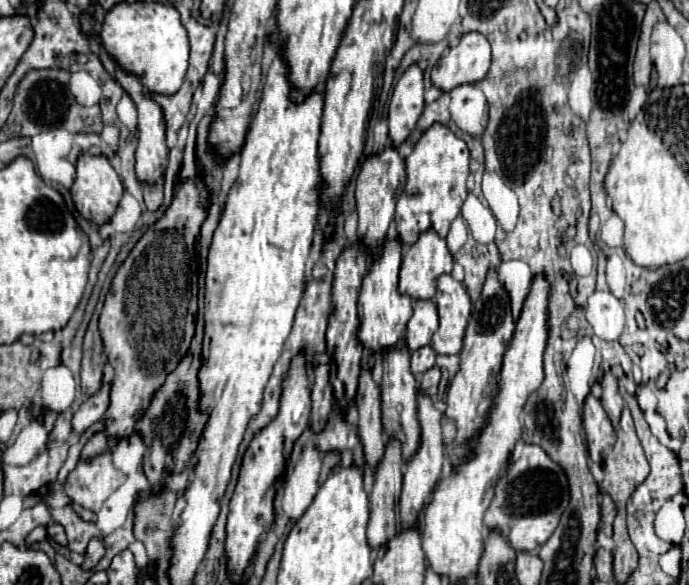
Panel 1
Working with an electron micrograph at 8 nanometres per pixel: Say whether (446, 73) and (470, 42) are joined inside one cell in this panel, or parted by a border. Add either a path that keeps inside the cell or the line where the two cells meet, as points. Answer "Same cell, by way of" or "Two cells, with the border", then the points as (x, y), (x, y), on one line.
Same cell, by way of (457, 49), (467, 41)

